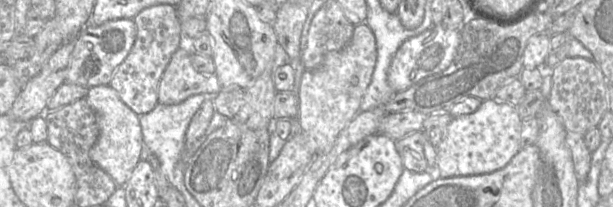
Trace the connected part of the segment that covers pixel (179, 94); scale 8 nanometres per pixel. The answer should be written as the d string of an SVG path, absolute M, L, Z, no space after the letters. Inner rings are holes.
M180 47L160 80L158 102L176 105L197 94L217 95L221 88L217 75L198 72L191 62L191 49Z

